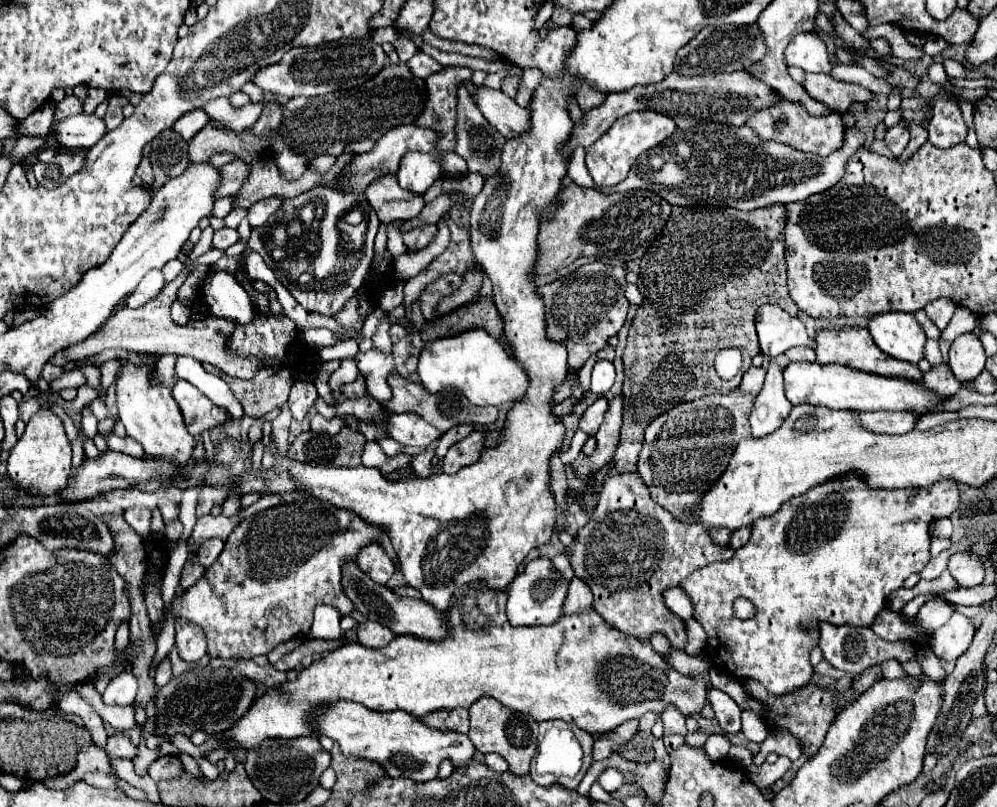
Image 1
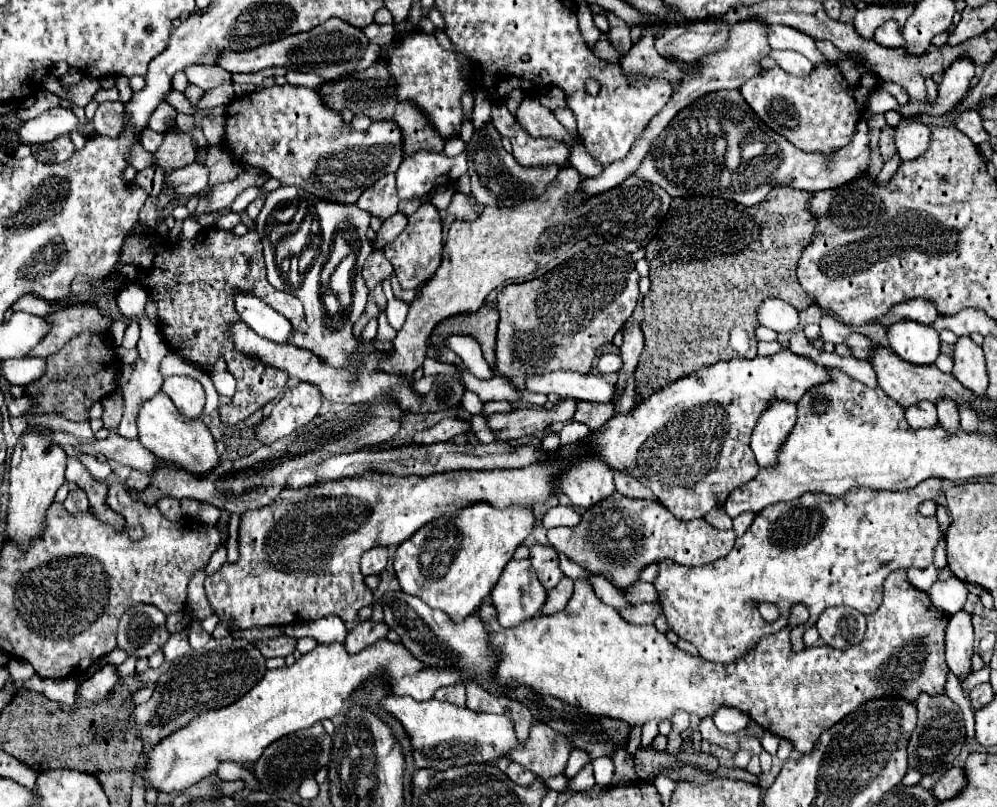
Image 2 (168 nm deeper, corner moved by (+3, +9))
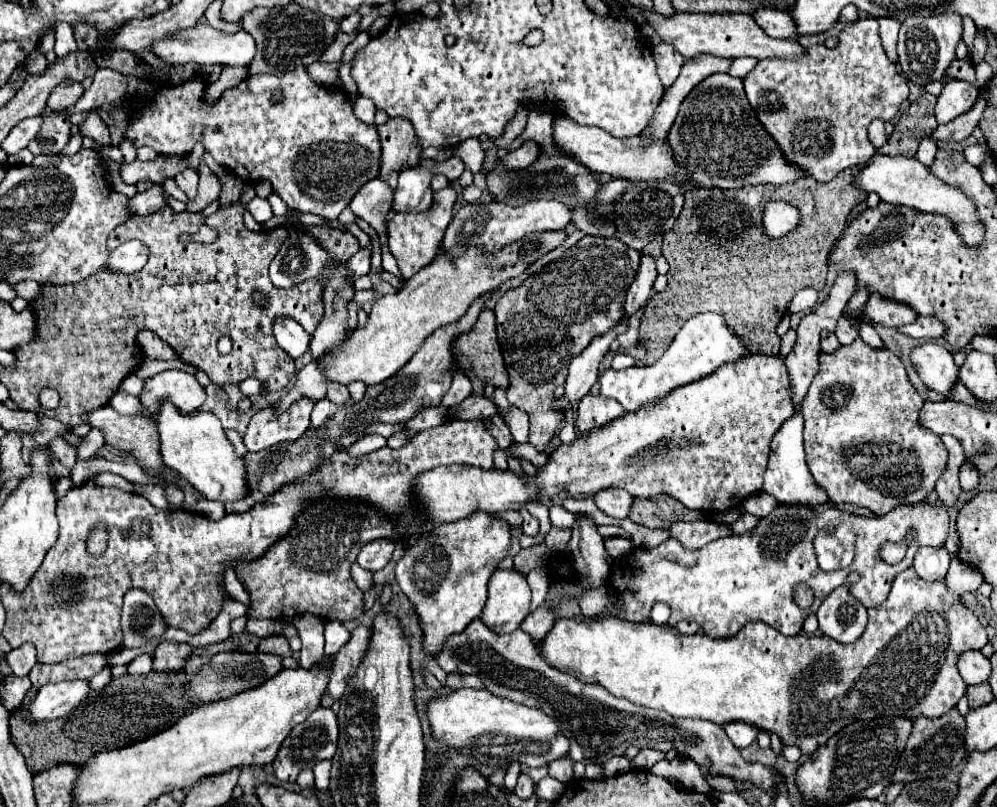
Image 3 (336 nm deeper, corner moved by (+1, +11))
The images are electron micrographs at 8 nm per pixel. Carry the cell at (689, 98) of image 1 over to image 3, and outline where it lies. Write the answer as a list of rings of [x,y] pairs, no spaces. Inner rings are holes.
[[[527,140],[523,142],[515,152],[509,152],[503,162],[509,164],[509,168],[515,168],[515,170],[521,170],[521,168],[527,168],[529,164],[533,164],[539,156],[539,144],[535,140]]]

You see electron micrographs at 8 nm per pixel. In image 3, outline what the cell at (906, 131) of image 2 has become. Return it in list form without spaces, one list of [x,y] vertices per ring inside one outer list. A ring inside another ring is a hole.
[[[927,136],[927,138],[919,140],[919,150],[917,150],[915,158],[917,158],[921,164],[931,166],[931,164],[933,164],[933,158],[935,158],[935,152],[937,152],[937,142],[935,142],[931,136]]]

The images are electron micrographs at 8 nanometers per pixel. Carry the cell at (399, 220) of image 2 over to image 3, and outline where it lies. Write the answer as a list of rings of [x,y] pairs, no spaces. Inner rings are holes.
[[[371,240],[369,246],[359,248],[359,252],[349,258],[349,272],[347,274],[353,280],[357,280],[359,276],[363,276],[363,274],[367,274],[371,270],[371,252],[373,252],[373,240]]]

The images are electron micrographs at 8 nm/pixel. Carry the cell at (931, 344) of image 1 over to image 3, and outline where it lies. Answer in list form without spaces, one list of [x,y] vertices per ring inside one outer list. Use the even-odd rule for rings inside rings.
[[[969,458],[963,462],[963,466],[959,470],[959,482],[961,482],[963,490],[973,490],[979,484],[979,474],[977,474],[977,470]]]

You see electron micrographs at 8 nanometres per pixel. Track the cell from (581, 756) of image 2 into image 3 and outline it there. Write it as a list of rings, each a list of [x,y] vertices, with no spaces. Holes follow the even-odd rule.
[[[563,756],[563,758],[557,758],[549,764],[549,776],[561,780],[561,782],[569,782],[573,778],[573,760],[571,756]]]

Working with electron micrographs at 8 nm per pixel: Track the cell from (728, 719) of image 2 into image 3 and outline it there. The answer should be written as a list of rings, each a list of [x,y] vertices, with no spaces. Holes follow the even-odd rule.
[[[727,722],[723,730],[737,748],[747,748],[757,738],[757,728],[751,728],[751,724],[747,722]]]

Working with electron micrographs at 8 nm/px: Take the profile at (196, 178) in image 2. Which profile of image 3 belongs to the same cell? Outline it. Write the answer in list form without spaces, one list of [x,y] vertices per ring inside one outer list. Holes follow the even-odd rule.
[[[153,184],[147,192],[141,192],[137,194],[135,198],[129,200],[131,204],[131,214],[133,216],[147,216],[147,214],[153,214],[157,210],[161,210],[165,204],[167,204],[167,190],[163,184]]]

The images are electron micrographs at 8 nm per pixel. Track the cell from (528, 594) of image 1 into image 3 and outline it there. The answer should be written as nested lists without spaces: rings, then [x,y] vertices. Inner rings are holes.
[[[497,568],[489,580],[489,598],[481,618],[489,628],[509,634],[531,612],[531,588],[525,574],[515,568]]]

